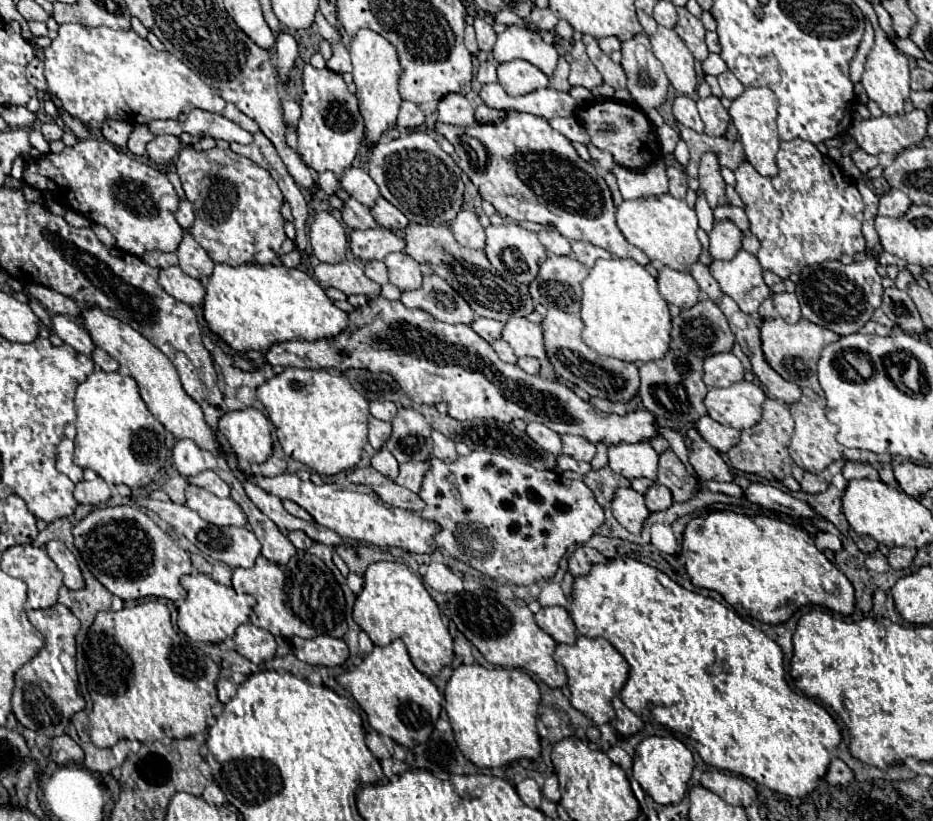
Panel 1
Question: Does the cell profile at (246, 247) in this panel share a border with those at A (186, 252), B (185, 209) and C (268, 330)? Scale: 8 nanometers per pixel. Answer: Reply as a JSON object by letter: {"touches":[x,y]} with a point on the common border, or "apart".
{"A":{"touches":[202,247]},"B":{"touches":[193,213]},"C":{"touches":[246,262]}}

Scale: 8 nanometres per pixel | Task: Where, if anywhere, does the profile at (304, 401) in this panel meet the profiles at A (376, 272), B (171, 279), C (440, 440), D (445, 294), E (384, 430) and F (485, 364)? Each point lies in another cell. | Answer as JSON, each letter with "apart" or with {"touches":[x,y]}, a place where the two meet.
{"A":"apart","B":"apart","C":"apart","D":"apart","E":{"touches":[367,428]},"F":{"touches":[314,368]}}

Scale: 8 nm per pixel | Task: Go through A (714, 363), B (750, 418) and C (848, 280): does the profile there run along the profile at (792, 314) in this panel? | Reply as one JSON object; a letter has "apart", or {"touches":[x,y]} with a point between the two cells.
{"A":"apart","B":"apart","C":{"touches":[798,304]}}

